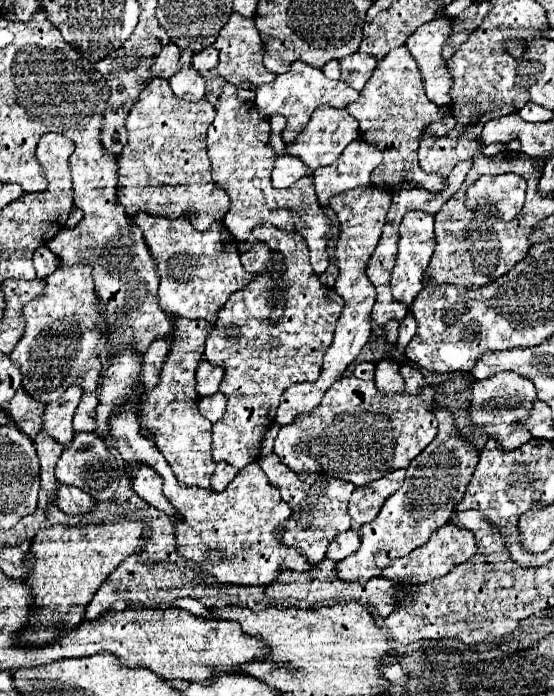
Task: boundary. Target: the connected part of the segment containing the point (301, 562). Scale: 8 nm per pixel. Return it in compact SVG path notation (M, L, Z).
M133 397L127 403L127 407L123 407L123 411L119 411L119 415L115 415L115 419L111 419L111 437L117 439L117 443L119 443L117 449L123 455L123 459L127 459L127 461L135 459L139 463L147 463L163 477L163 493L177 511L177 517L173 519L173 529L175 529L177 551L181 557L195 561L201 567L201 571L213 575L219 583L235 583L235 585L269 585L275 581L275 573L279 573L283 567L291 569L291 571L309 571L313 567L295 549L289 549L285 545L275 547L275 545L267 545L267 541L261 541L261 517L287 517L291 509L287 507L287 503L283 503L283 499L279 497L279 491L275 489L275 485L271 485L271 481L263 473L259 461L253 461L247 467L243 467L237 473L237 477L229 483L229 487L221 493L213 491L213 489L185 487L185 485L177 483L177 477L173 475L169 463L155 447L153 440L147 439L139 433L139 423L135 419L133 403L137 403L137 397Z

